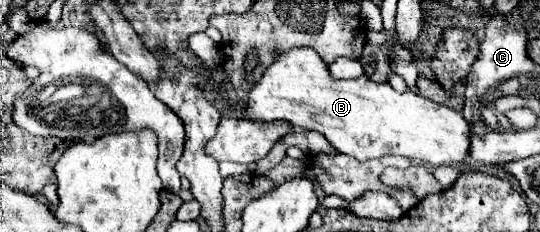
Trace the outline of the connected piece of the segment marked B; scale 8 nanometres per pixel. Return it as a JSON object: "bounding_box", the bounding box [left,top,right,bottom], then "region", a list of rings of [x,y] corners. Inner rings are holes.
{"bounding_box":[189,48,469,166],"region":[[[313,48],[277,52],[263,76],[251,84],[245,102],[231,98],[233,88],[221,62],[195,62],[189,70],[205,76],[205,82],[197,84],[197,88],[213,94],[225,110],[255,122],[287,120],[293,126],[321,132],[341,154],[357,160],[399,154],[431,166],[449,166],[451,162],[461,164],[469,150],[469,124],[459,112],[435,104],[411,90],[397,92],[391,84],[379,84],[367,76],[355,80],[335,80],[329,74],[327,64]]]}

